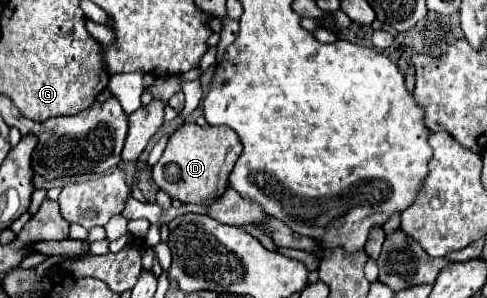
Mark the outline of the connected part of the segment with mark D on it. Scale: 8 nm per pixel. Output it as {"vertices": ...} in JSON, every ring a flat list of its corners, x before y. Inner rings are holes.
{"vertices":[[184,122,168,138,168,144,166,144,166,150,164,150,162,158,152,168,152,180,170,198,178,198,184,204,202,204,202,206,206,204,208,206,228,186,228,176,230,176,240,152,242,152,242,144,240,144,238,136,232,132,232,128,226,128,226,126,198,126,198,124]]}

